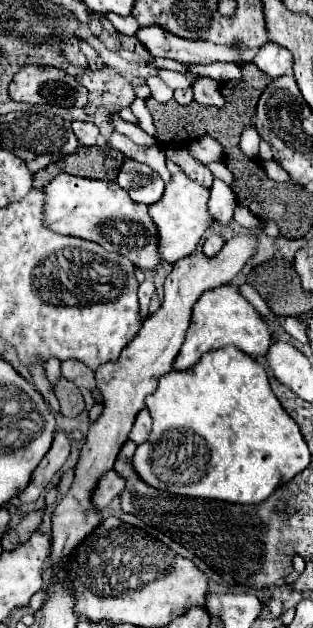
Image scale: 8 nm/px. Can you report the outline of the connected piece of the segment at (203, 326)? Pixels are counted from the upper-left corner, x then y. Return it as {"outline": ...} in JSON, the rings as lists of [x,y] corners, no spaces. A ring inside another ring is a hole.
{"outline":[[[222,285],[222,287],[206,291],[196,301],[194,311],[192,311],[192,321],[190,321],[190,327],[186,331],[184,345],[174,361],[174,369],[176,371],[194,369],[204,353],[226,347],[226,345],[234,345],[240,351],[244,351],[246,355],[258,357],[258,355],[264,355],[268,351],[270,339],[272,337],[270,337],[266,325],[260,321],[256,309],[238,293],[238,287]]]}

